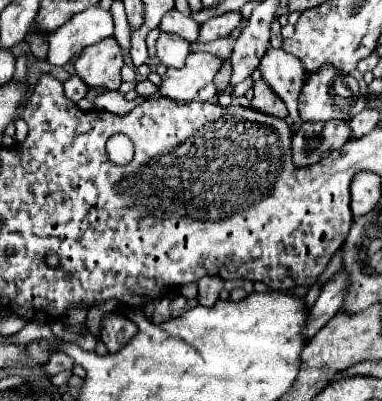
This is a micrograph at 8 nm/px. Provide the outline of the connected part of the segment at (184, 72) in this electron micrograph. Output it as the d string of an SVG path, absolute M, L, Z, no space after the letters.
M190 53L182 69L168 69L160 83L160 95L178 103L192 101L222 67L222 59L210 53Z

